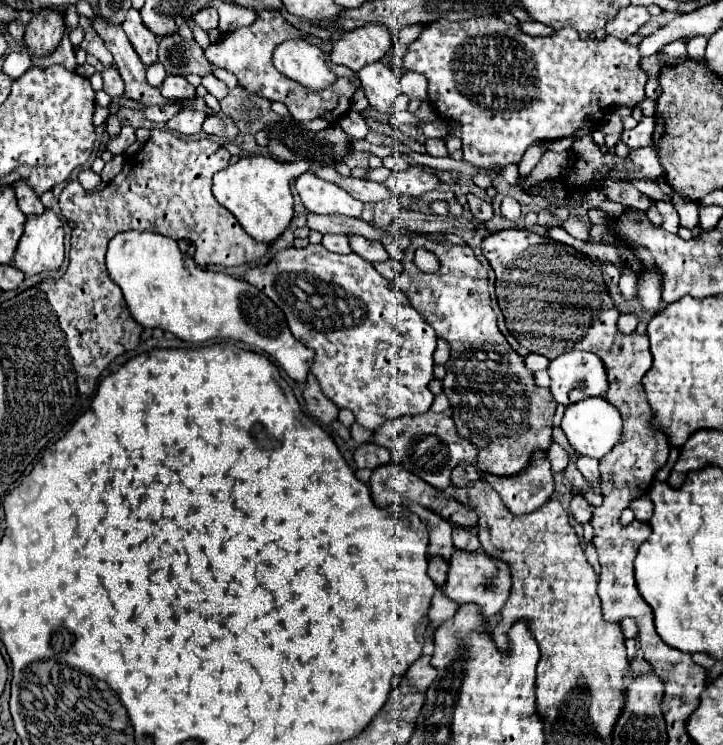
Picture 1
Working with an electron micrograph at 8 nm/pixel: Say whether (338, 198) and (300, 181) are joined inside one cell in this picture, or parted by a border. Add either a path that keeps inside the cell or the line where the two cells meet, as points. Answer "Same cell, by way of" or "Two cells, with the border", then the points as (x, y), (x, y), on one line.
Same cell, by way of (316, 194), (313, 182)

